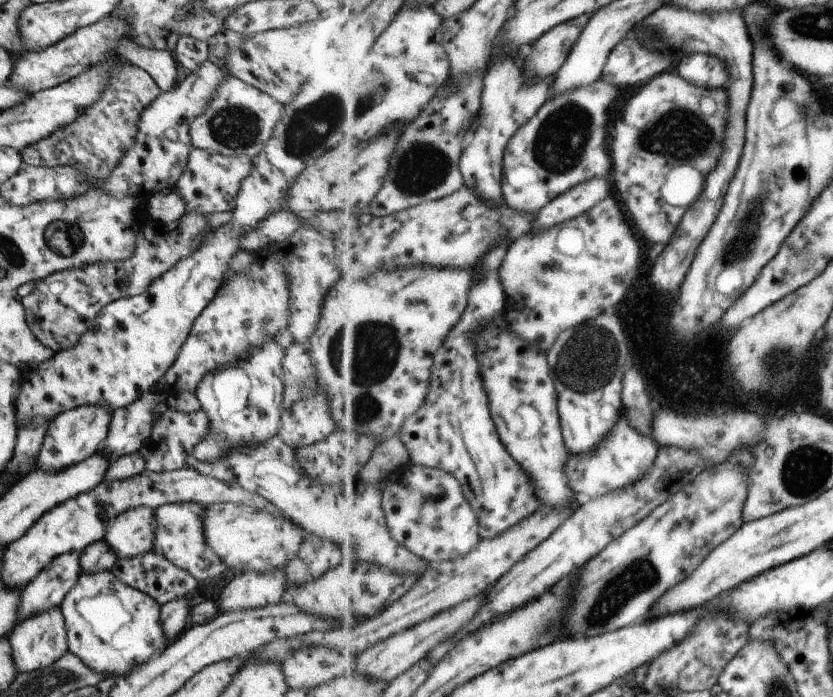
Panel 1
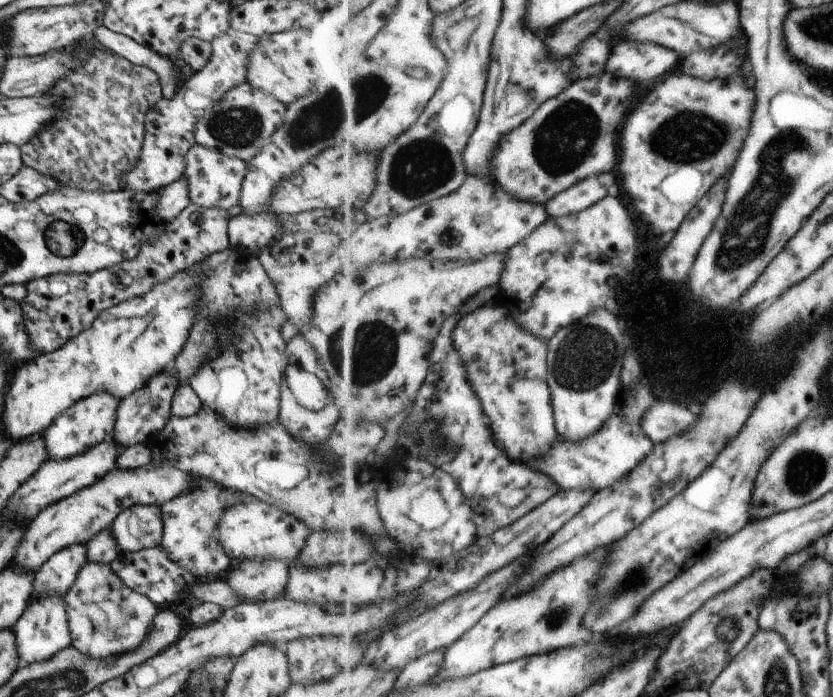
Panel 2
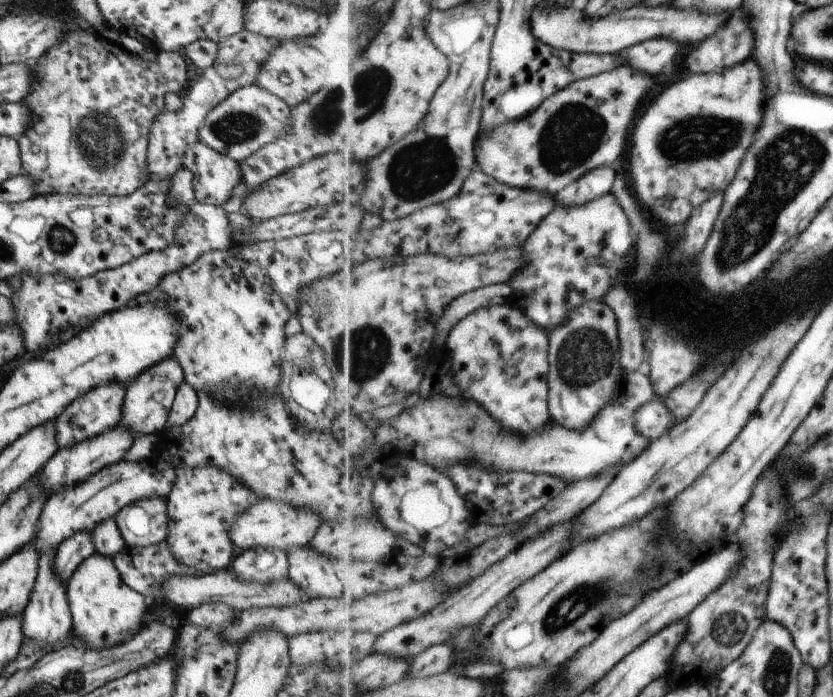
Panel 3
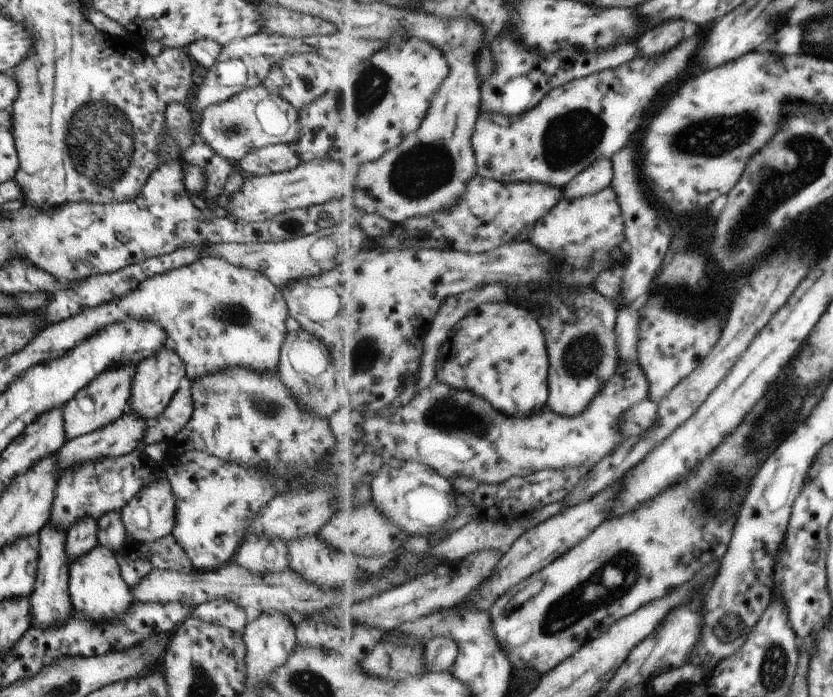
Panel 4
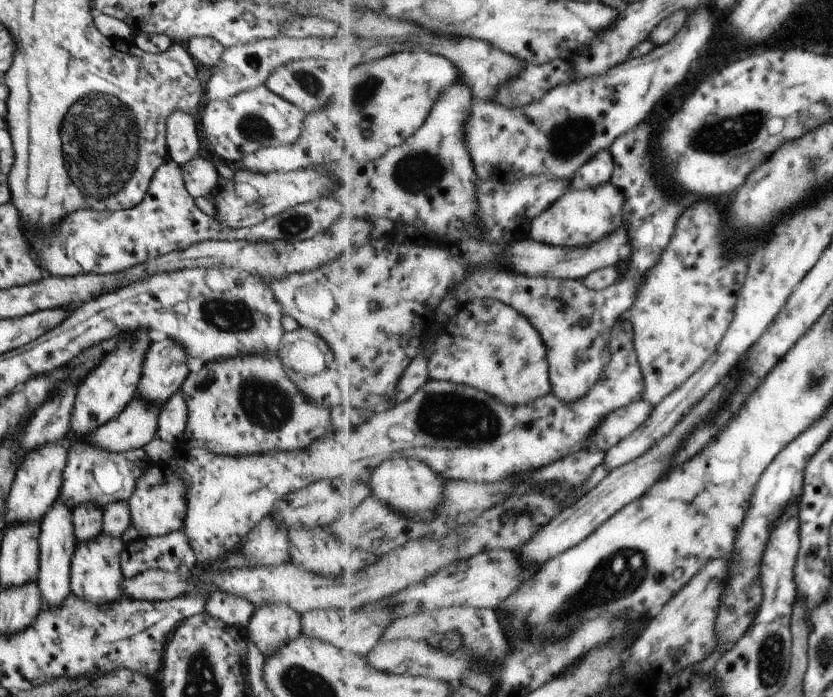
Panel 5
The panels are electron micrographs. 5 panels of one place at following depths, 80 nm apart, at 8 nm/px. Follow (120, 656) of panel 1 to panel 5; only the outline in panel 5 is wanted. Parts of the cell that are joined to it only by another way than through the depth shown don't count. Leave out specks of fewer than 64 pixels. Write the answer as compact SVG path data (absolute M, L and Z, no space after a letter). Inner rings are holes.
M99 534L95 540L76 544L75 552L69 564L69 587L70 593L93 606L105 606L115 600L123 598L121 592L121 575L119 564L119 552L124 548L122 541L117 538L107 538L107 534Z

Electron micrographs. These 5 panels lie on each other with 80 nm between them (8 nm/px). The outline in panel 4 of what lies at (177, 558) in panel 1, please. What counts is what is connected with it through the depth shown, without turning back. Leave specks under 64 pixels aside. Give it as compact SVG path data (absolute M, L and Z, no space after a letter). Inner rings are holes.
M198 450L185 451L169 463L166 477L174 496L172 537L191 561L193 570L218 569L231 562L248 522L280 490L271 471L222 461Z

